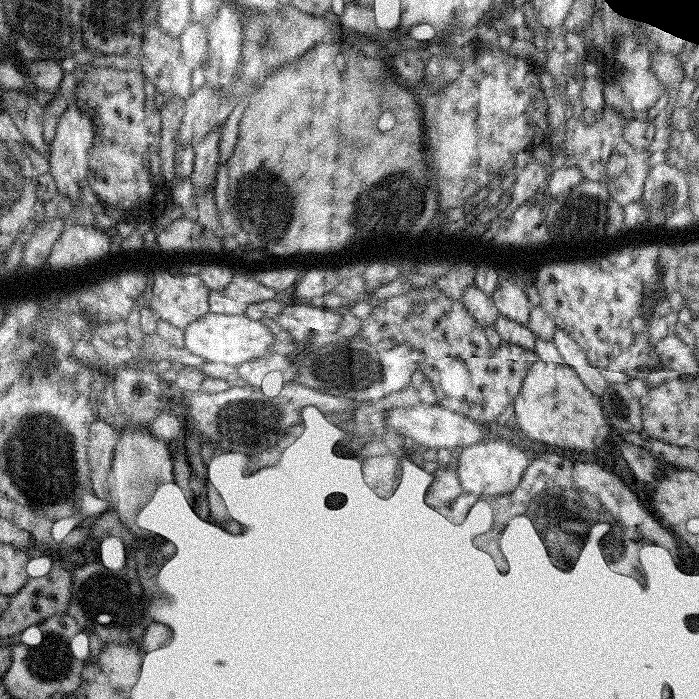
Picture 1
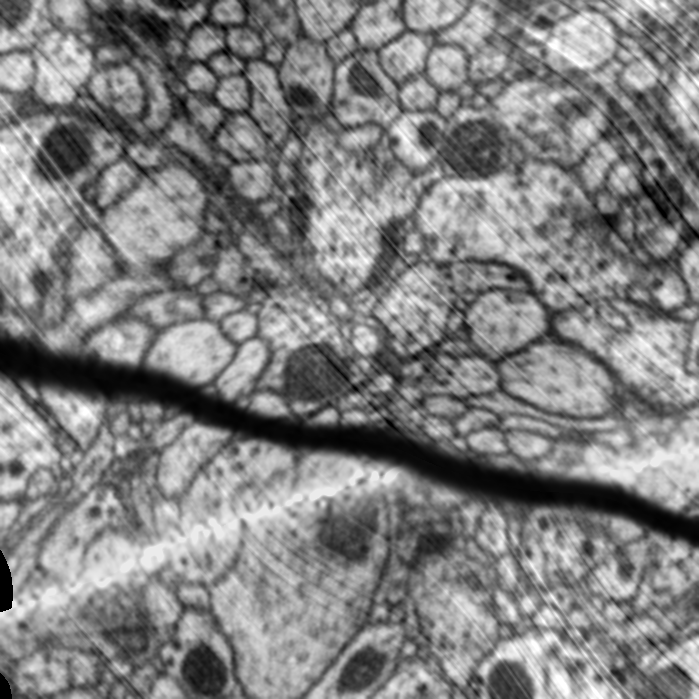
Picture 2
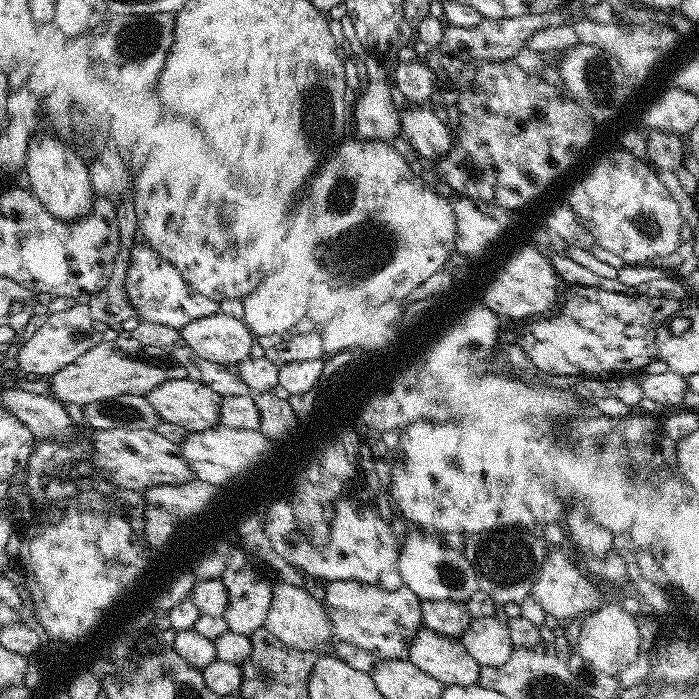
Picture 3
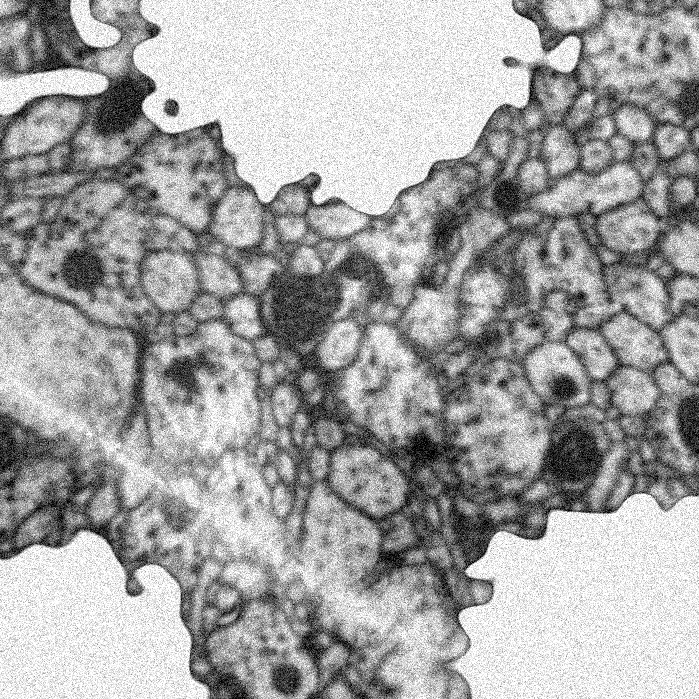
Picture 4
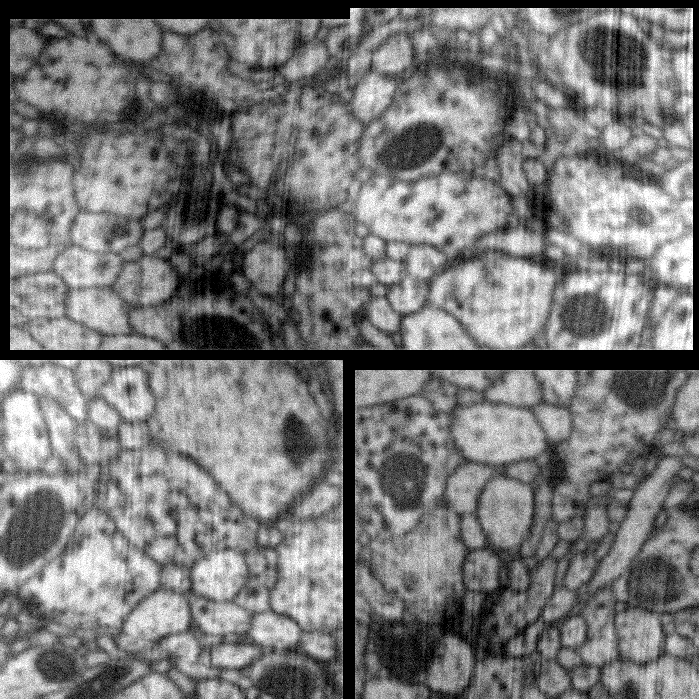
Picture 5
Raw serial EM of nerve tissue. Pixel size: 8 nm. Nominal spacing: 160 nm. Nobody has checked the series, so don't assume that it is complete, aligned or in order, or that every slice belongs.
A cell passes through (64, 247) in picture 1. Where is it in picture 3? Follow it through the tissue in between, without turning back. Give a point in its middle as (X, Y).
(67, 336)

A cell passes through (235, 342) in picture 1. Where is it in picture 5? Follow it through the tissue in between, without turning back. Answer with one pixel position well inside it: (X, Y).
(492, 434)

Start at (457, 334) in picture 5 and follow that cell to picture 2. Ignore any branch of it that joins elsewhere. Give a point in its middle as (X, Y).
(503, 319)

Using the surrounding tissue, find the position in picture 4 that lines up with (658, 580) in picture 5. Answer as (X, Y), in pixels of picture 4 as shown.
(565, 254)

